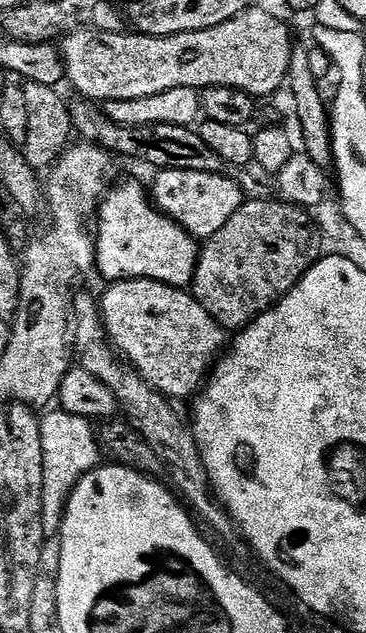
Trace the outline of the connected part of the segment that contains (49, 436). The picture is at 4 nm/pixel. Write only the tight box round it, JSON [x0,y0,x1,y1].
[39,410,102,518]

